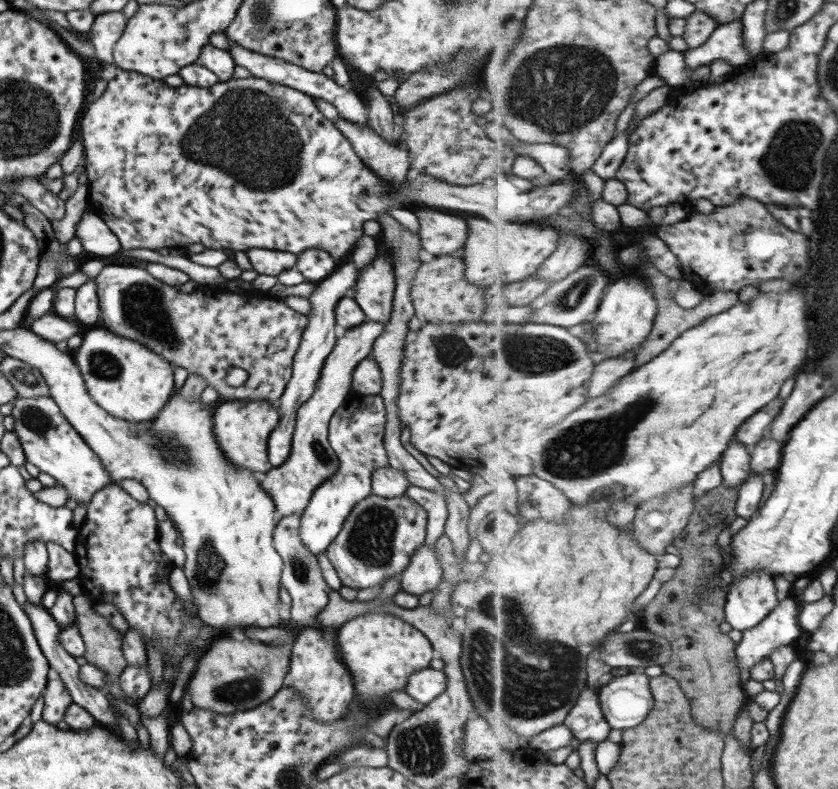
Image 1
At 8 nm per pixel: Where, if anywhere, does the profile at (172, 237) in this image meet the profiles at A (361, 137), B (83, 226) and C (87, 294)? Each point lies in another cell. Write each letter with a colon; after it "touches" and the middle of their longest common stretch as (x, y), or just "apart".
A: touches (362, 162)
B: touches (108, 228)
C: apart

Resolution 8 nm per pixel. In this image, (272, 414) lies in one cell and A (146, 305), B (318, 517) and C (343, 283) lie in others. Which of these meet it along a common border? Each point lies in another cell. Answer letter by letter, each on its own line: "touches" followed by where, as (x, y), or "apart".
A: touches (251, 401)
B: apart
C: touches (270, 431)

